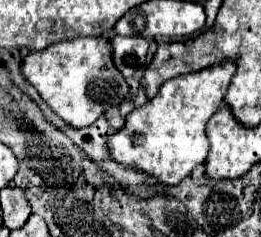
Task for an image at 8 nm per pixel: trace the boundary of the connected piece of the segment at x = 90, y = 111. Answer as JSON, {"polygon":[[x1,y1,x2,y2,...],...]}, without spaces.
{"polygon":[[78,37,46,51,32,51,22,61,22,75,46,105,74,129,92,125,110,107,120,105,128,93,128,85,112,61,112,47,106,37]]}

